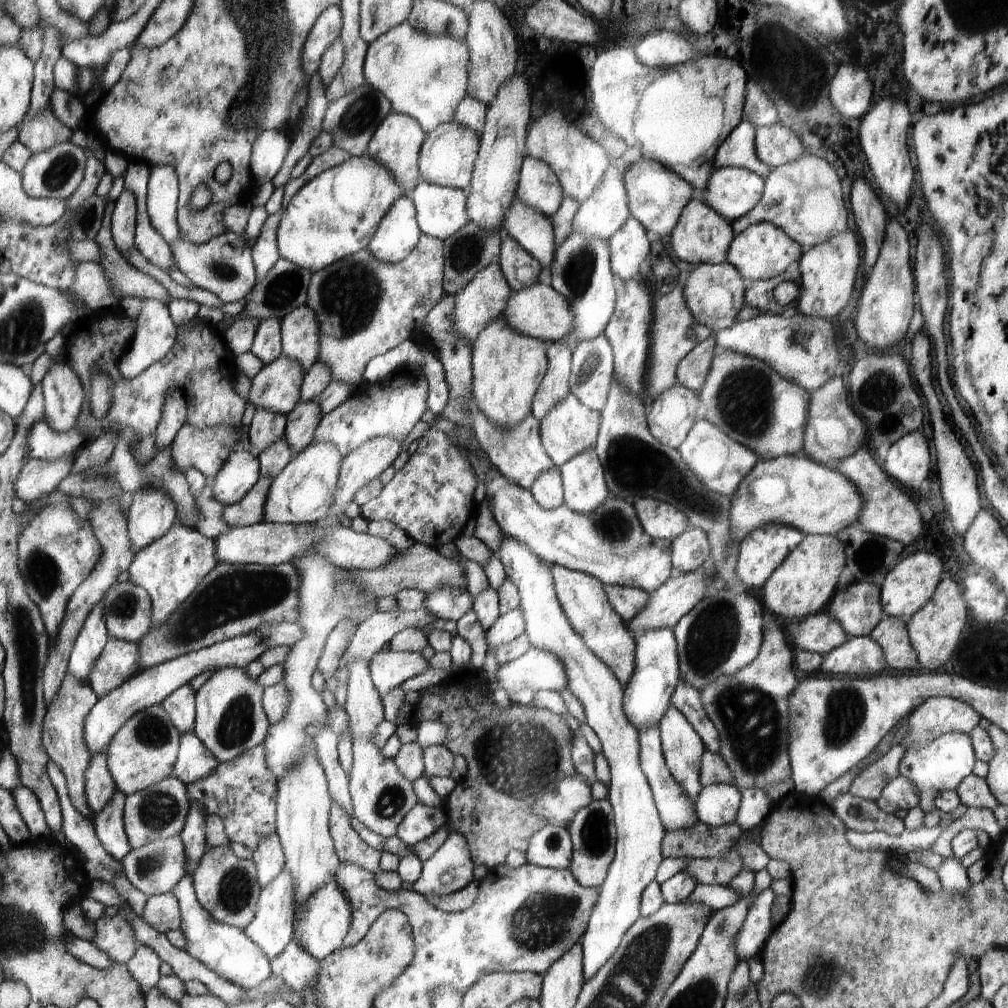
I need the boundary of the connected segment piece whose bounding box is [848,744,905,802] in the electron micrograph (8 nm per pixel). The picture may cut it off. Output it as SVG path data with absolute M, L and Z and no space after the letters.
M892 745L892 748L881 759L864 767L852 779L848 793L876 802L882 789L899 775L899 764L904 754L902 745Z

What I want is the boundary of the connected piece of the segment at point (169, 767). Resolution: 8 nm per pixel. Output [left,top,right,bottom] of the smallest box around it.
[107,704,182,796]

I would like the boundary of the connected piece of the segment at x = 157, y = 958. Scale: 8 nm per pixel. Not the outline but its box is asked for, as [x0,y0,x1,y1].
[129,945,162,994]

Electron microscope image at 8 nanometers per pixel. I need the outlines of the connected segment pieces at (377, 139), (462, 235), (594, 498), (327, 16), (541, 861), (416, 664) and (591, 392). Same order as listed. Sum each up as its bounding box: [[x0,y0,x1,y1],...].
[[367,111,424,192],[443,221,501,295],[560,447,609,514],[303,5,343,75],[526,824,572,870],[370,649,430,697],[569,335,615,412]]

